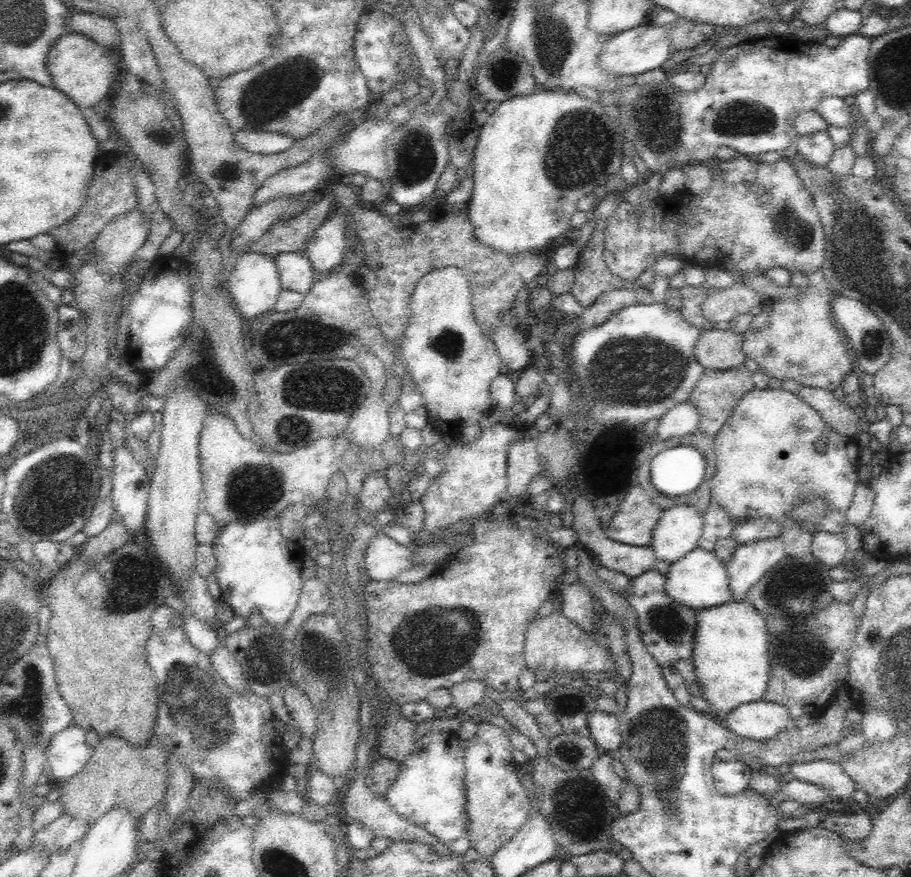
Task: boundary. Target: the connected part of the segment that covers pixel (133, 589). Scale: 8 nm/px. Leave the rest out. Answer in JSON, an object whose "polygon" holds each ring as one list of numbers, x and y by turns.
{"polygon":[[128,542,122,548,110,552,110,556,107,555,104,559,90,562,90,564,76,558,70,564,64,564,61,568,57,568,50,579,42,583,41,589,42,602,50,609,51,614,48,630,46,630,46,642,48,652,50,652,50,659,54,663,54,678,57,682,58,692,60,692,62,698,70,707,73,724,86,731,96,730,100,738,109,735,118,736,136,747,145,746,150,741,150,738,154,737,152,728,154,728,154,722,156,722,157,718,159,696,152,674,152,667,149,665,145,655,148,639,153,635,152,616,158,606,166,604,166,596,176,593,175,582,172,582,172,580,168,582,168,574,160,574,158,572,158,568,154,566,156,562,152,562,152,560,156,560,156,556,154,556,154,552,148,554,148,550,150,548,142,548,142,544]]}

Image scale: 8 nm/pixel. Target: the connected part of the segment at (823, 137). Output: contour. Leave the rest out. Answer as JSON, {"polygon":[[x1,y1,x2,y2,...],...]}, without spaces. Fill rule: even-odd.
{"polygon":[[827,131,797,136,793,144,806,162,811,165,817,164,817,166,827,166,837,147]]}

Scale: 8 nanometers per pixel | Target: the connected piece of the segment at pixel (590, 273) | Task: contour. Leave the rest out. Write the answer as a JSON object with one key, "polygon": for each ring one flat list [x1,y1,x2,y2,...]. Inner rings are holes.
{"polygon":[[607,194,598,197,594,209,598,210,598,214,602,214,602,216,596,216,596,218,594,218,594,230,587,244,582,247,580,258,578,258,578,263,575,265,576,276,574,286,572,286,570,294,576,298,576,301,583,308,590,308,590,306,592,306,592,304,602,296,602,294,605,294,610,290,631,290,640,289,642,287,648,288,653,282,653,278,650,276,651,272,649,270,646,270,637,280,626,281,618,277,618,275,614,275,614,273,610,272,610,269,608,269,608,266,606,265,605,258,603,257,604,245,602,245,604,244,604,228,606,228,606,223,610,214,616,210,618,198,620,198,620,195,618,194,615,194,615,196]]}

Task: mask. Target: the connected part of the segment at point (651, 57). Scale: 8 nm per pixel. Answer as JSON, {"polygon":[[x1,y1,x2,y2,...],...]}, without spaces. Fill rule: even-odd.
{"polygon":[[648,22,613,34,605,46,602,47,599,65,602,71,610,72,618,78,624,75,635,76,664,66,664,62,672,54,674,54,674,50,668,29,653,22]]}

